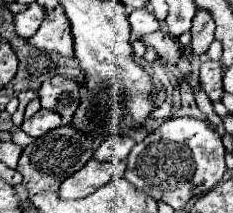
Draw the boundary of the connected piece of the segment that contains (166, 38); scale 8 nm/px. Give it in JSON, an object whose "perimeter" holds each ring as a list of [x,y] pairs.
{"perimeter":[[[154,31],[154,33],[146,35],[146,37],[142,37],[140,41],[142,41],[146,47],[156,49],[156,53],[158,53],[164,61],[176,63],[184,73],[190,73],[190,63],[180,57],[180,53],[178,53],[178,43],[174,43],[168,33],[164,33],[164,31]]]}

